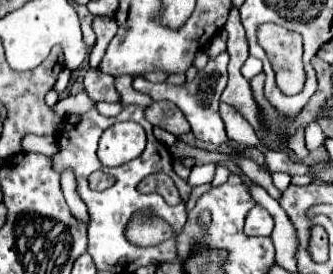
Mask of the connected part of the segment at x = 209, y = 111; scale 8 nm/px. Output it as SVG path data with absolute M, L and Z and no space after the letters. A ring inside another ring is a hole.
M222 52L218 54L214 60L208 62L208 66L196 74L196 78L192 82L186 82L184 86L170 86L166 82L162 84L152 84L148 82L146 78L142 76L136 76L134 78L134 88L138 92L144 92L148 94L152 100L170 100L174 102L186 116L186 120L190 122L190 130L192 134L202 140L202 142L210 142L214 146L220 146L220 144L226 144L228 142L228 136L226 136L226 128L224 128L224 122L220 118L220 112L218 112L218 102L220 102L220 94L222 90L226 88L226 78L228 78L228 52Z

